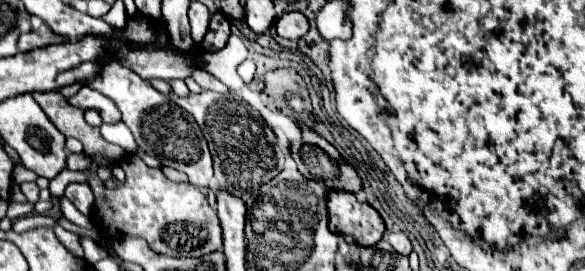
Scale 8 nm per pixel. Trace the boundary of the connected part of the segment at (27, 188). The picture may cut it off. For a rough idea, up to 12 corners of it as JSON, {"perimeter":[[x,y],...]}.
{"perimeter":[[36,182],[20,184],[22,194],[32,204],[38,202],[40,188]]}

